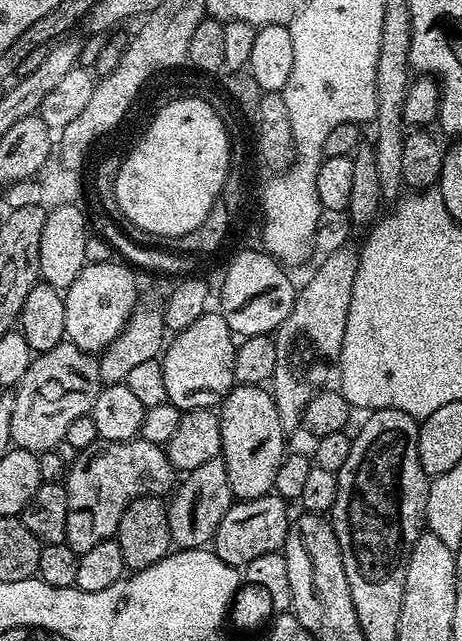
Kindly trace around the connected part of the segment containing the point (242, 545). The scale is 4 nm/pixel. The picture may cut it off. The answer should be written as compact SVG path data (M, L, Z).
M275 492L262 498L233 503L213 536L212 551L222 561L235 568L243 568L261 554L279 551L285 542L292 521L289 505Z

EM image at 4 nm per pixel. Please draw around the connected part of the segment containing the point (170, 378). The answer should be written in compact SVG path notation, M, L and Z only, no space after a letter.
M216 310L204 312L198 322L190 322L186 330L175 333L167 341L160 360L162 374L166 374L168 403L178 406L181 413L199 408L215 409L223 404L228 391L236 384L234 358L237 343L226 318Z

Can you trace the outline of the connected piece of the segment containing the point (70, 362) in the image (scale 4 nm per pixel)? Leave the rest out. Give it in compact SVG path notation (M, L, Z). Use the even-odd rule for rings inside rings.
M67 342L54 346L54 350L33 355L26 374L22 374L19 384L14 388L13 417L10 419L11 443L37 454L59 449L64 444L66 430L70 430L70 422L74 422L74 418L89 415L92 411L102 387L99 364L99 359L93 353L84 352Z

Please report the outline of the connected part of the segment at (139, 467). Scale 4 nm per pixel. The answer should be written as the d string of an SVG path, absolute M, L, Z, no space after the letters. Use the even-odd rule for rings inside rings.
M139 438L122 442L100 440L79 449L75 460L67 465L63 481L68 499L66 543L70 550L79 554L94 550L98 542L113 539L129 502L137 496L163 497L173 487L172 476L174 469L167 451L154 442Z

